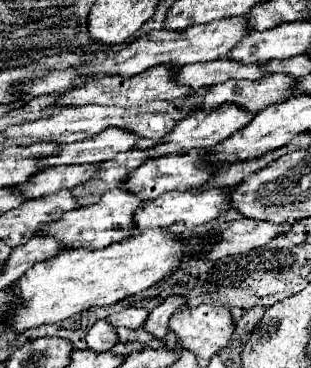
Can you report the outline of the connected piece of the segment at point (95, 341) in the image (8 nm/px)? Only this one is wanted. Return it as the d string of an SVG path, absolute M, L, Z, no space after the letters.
M98 320L86 334L86 342L90 350L96 352L106 352L110 350L118 340L116 340L116 328L112 324L106 324L106 320Z

